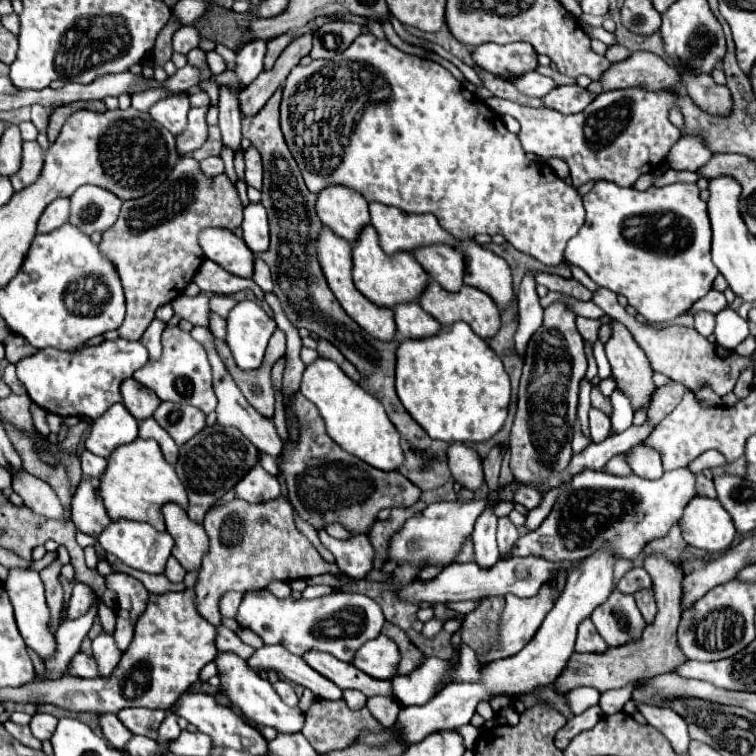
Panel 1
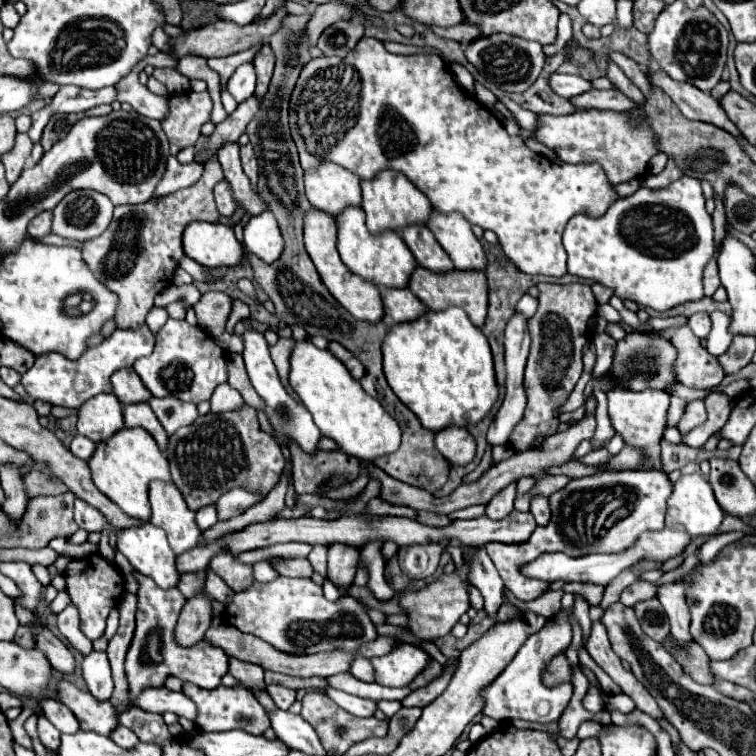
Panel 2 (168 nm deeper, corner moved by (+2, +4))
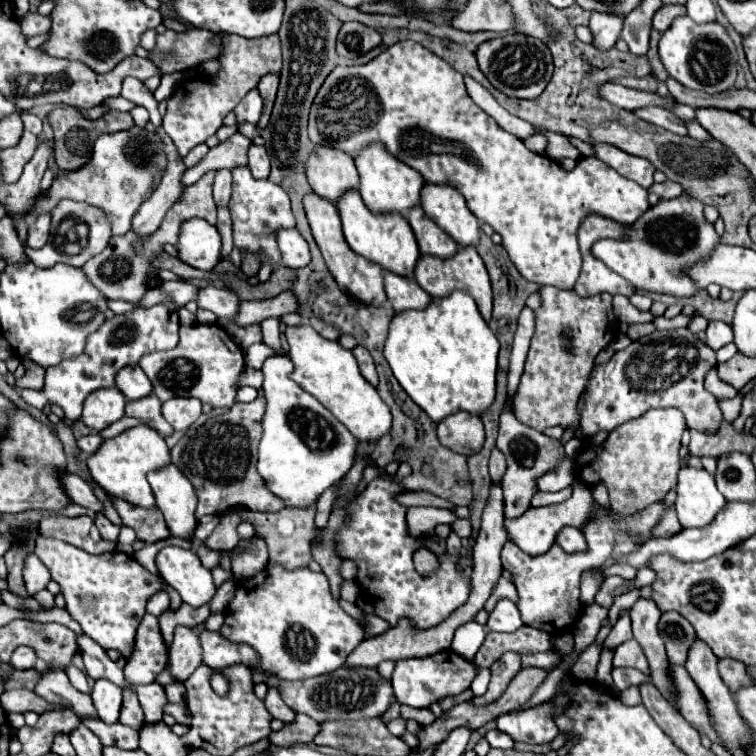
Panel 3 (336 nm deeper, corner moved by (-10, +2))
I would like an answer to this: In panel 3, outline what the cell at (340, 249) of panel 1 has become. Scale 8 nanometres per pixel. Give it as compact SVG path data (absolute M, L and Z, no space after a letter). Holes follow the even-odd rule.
M306 195L304 197L304 211L308 217L308 223L312 227L312 235L322 251L322 257L330 269L330 273L334 275L336 283L340 285L340 289L344 293L348 293L350 297L354 297L360 303L366 305L374 305L374 307L382 307L386 301L386 291L384 291L384 271L380 269L380 265L366 261L364 257L352 253L348 249L348 243L344 241L342 235L342 223L340 223L340 215L336 205L332 205L330 201L318 197L318 195Z

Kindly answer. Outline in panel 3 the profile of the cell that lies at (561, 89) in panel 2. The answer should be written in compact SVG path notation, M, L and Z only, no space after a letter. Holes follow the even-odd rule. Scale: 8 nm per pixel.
M614 81L600 85L600 97L604 97L608 103L622 107L622 109L628 109L628 111L638 109L638 107L646 107L646 105L666 107L668 103L674 103L674 99L664 99L664 97L658 97L656 93L630 89L630 87L624 87L620 83L614 83Z

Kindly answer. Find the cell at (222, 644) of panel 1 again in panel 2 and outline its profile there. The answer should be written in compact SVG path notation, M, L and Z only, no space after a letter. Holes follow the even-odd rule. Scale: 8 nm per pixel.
M230 659L230 675L234 675L244 687L248 689L266 689L264 685L264 669L256 667L252 663L240 663L236 659Z

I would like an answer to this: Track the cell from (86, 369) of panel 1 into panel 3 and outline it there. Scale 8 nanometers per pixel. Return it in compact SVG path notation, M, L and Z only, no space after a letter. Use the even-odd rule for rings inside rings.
M170 301L162 305L154 305L150 309L132 309L124 315L114 315L106 319L102 327L92 333L86 341L84 353L74 359L64 359L56 367L46 369L46 383L44 389L22 389L22 399L36 407L44 409L46 403L56 403L64 409L66 419L78 419L82 413L84 399L98 389L112 387L116 373L126 365L138 365L140 357L152 351L166 351L176 347L178 343L178 307Z

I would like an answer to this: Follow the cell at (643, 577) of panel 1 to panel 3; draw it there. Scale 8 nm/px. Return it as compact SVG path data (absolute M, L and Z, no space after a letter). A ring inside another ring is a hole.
M640 597L634 607L630 609L630 617L632 617L632 631L634 631L634 639L640 643L640 647L644 649L648 663L650 663L650 671L652 671L652 681L654 685L662 691L664 697L670 699L670 681L668 681L668 657L666 657L666 649L664 649L664 641L658 635L658 619L660 619L660 609L656 609L656 603L652 599L644 599Z

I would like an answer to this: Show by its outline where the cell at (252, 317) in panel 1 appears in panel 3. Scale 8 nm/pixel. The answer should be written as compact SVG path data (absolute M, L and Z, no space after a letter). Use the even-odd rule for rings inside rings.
M278 355L268 357L262 365L266 415L262 419L264 433L258 453L258 473L266 487L282 497L288 507L308 507L348 473L358 441L320 401L292 381L292 369L292 361Z

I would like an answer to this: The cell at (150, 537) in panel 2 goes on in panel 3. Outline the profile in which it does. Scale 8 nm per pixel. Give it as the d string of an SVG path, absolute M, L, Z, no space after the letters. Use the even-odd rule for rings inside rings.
M176 545L160 549L156 555L156 567L158 575L180 593L184 603L192 607L210 603L216 593L210 571L202 567L192 549L182 549Z

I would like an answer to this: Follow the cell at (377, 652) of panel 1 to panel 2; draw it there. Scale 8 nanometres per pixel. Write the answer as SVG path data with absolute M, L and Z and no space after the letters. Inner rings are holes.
M400 647L392 655L376 657L370 663L376 671L376 681L384 687L406 687L410 685L430 663L430 655L418 647Z

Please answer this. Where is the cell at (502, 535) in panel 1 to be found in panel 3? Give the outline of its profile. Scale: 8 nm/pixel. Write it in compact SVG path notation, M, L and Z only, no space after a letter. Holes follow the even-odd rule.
M504 411L500 415L500 433L498 433L496 447L508 459L508 469L506 469L506 475L500 483L502 491L504 491L504 517L514 519L531 506L530 499L538 491L536 479L552 469L556 469L566 459L566 453L564 453L564 445L560 439L552 439L544 433L528 429L526 425L516 421L512 411Z

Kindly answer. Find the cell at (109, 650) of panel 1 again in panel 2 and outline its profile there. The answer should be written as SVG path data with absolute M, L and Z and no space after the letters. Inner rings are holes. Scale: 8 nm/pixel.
M92 651L82 663L82 677L96 701L108 701L112 695L112 673L106 653Z

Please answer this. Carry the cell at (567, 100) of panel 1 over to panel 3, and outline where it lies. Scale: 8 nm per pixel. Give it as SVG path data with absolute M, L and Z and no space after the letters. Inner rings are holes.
M648 107L648 109L634 109L632 111L636 117L644 119L644 121L650 121L662 129L668 129L672 133L680 133L680 135L688 135L686 133L686 127L684 123L670 111L662 109L662 107Z

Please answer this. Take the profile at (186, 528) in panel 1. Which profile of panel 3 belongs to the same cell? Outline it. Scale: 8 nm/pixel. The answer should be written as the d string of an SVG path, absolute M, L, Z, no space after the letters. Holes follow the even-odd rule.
M176 465L148 473L156 507L162 511L172 537L194 539L196 531L196 491Z

